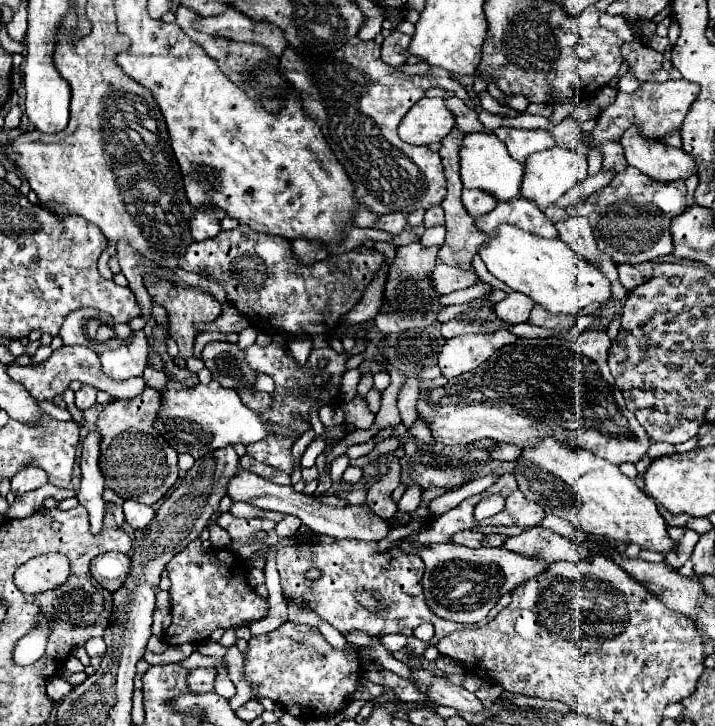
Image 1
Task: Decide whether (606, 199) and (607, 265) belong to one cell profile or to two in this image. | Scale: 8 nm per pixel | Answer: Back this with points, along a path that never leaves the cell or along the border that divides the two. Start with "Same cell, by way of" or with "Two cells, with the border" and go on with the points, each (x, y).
Two cells, with the border (567, 215), (571, 215), (574, 217), (584, 216), (585, 218), (587, 218), (589, 224), (591, 225), (598, 247), (606, 255), (609, 255), (618, 265)

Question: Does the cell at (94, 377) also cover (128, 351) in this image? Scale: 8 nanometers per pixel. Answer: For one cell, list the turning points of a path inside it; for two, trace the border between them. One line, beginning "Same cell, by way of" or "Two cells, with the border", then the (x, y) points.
Two cells, with the border (99, 355), (104, 375), (107, 375), (109, 378), (115, 380), (128, 380), (134, 379), (134, 377), (142, 377)

